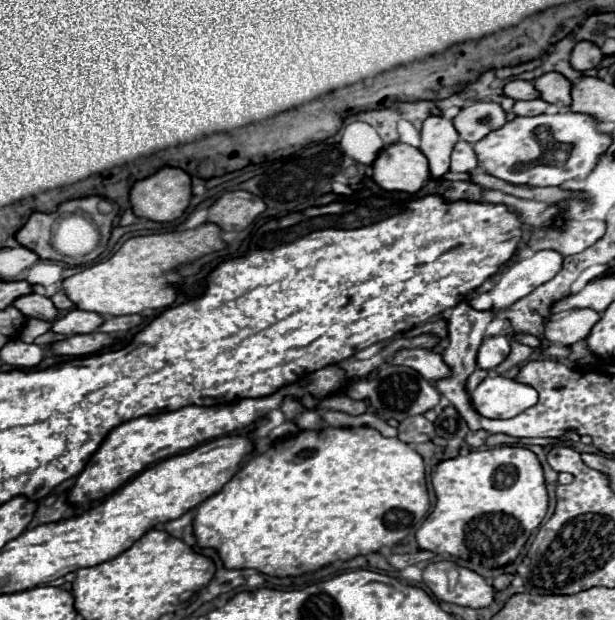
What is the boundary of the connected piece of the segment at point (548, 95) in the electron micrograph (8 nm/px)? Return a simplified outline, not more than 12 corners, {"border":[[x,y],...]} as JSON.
{"border":[[561,73],[533,81],[541,99],[571,105],[569,81]]}

